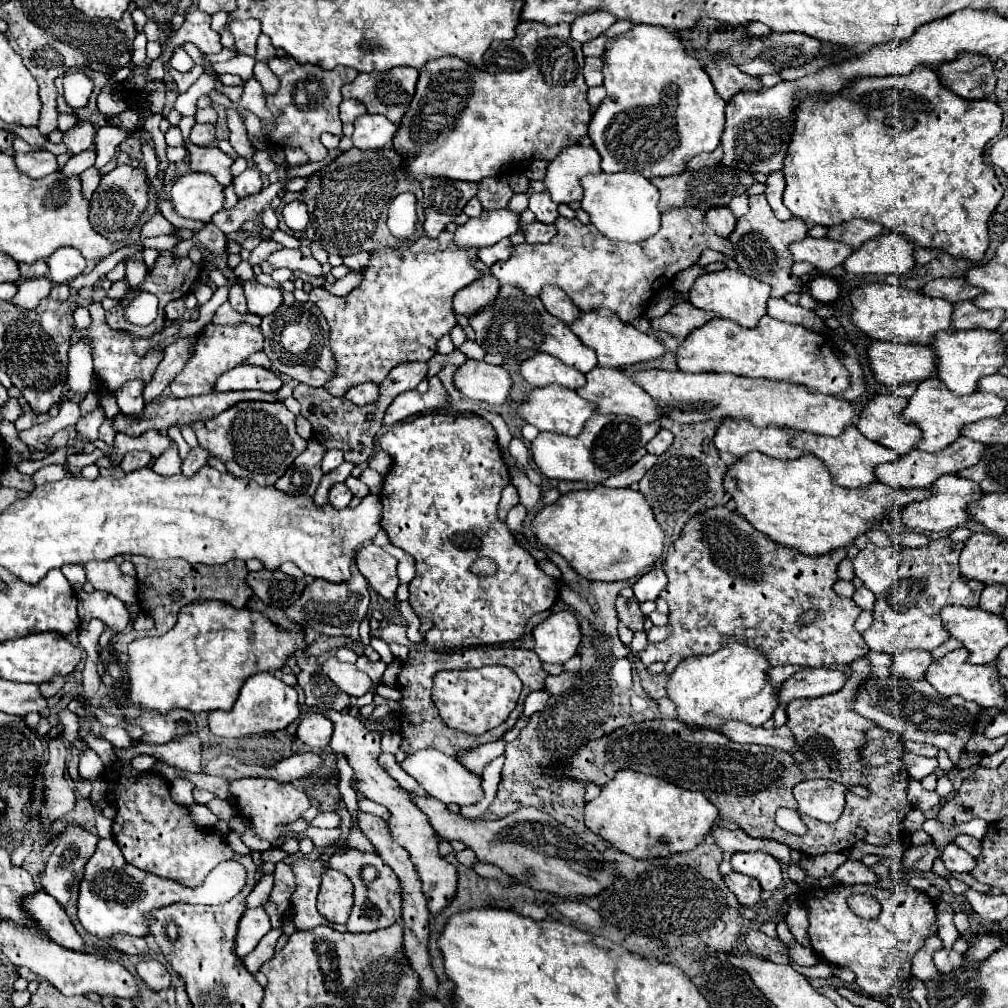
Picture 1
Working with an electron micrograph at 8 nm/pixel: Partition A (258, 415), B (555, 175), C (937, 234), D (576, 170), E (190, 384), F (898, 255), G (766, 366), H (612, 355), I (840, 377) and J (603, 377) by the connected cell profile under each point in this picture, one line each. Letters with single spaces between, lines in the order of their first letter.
A
B D
C
E
F
G I
H
J

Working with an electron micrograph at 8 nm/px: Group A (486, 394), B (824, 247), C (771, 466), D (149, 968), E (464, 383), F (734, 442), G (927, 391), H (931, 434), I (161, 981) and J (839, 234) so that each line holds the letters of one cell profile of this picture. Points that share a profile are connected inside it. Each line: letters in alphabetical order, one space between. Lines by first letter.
A E
B
C
D I
F
G H
J

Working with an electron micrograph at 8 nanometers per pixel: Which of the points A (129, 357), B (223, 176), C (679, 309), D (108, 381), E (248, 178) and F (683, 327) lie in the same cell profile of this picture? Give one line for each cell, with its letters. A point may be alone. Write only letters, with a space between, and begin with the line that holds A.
A D
B
C F
E

